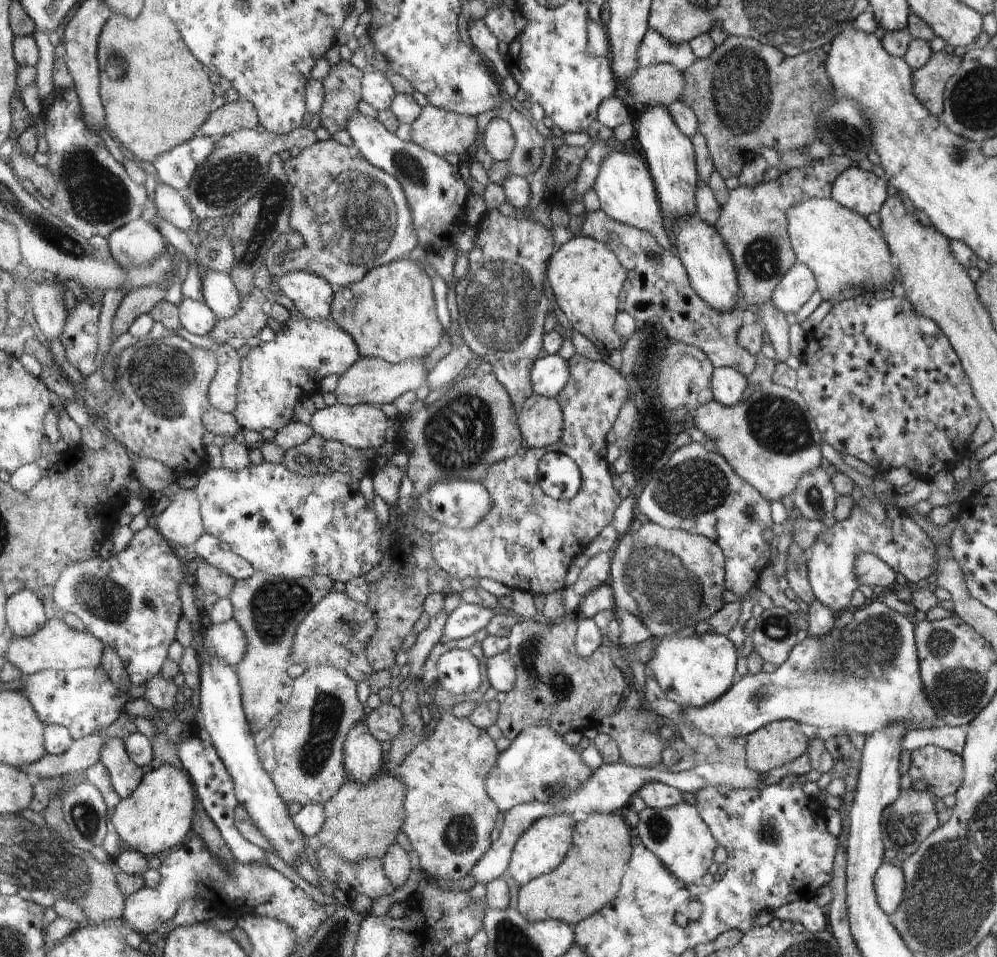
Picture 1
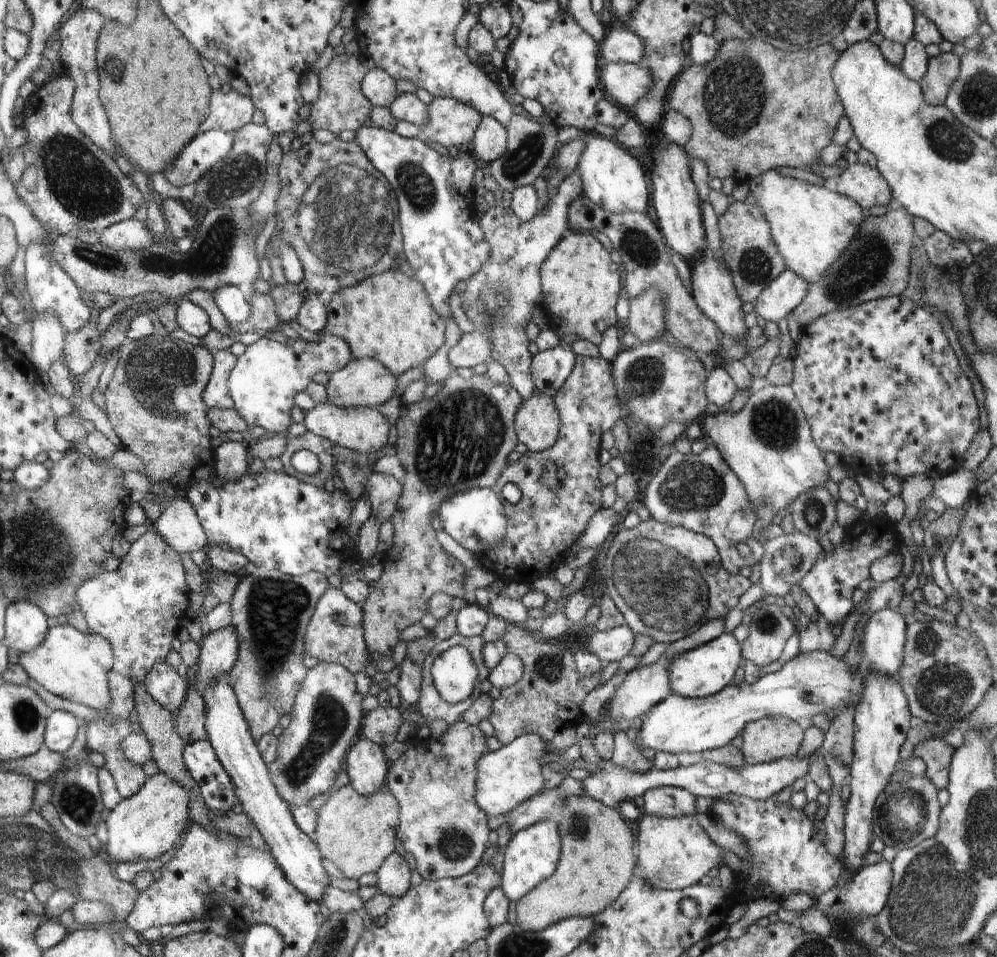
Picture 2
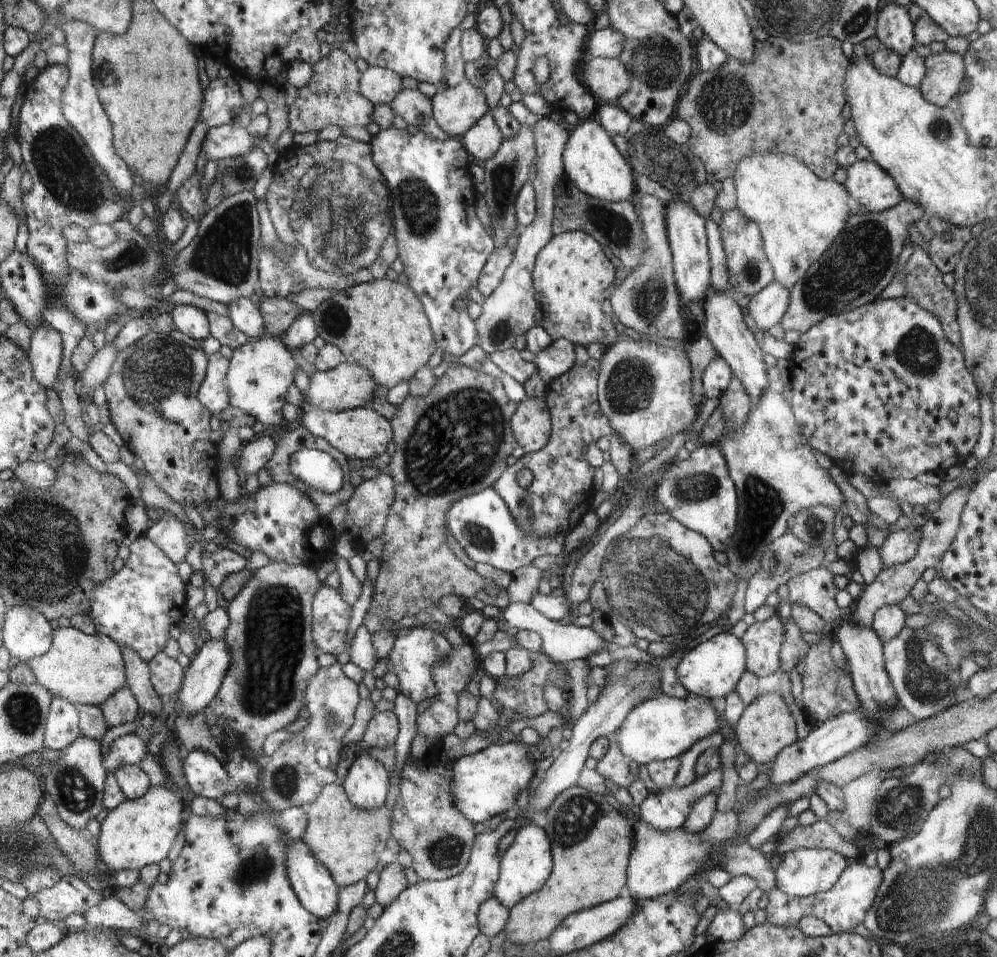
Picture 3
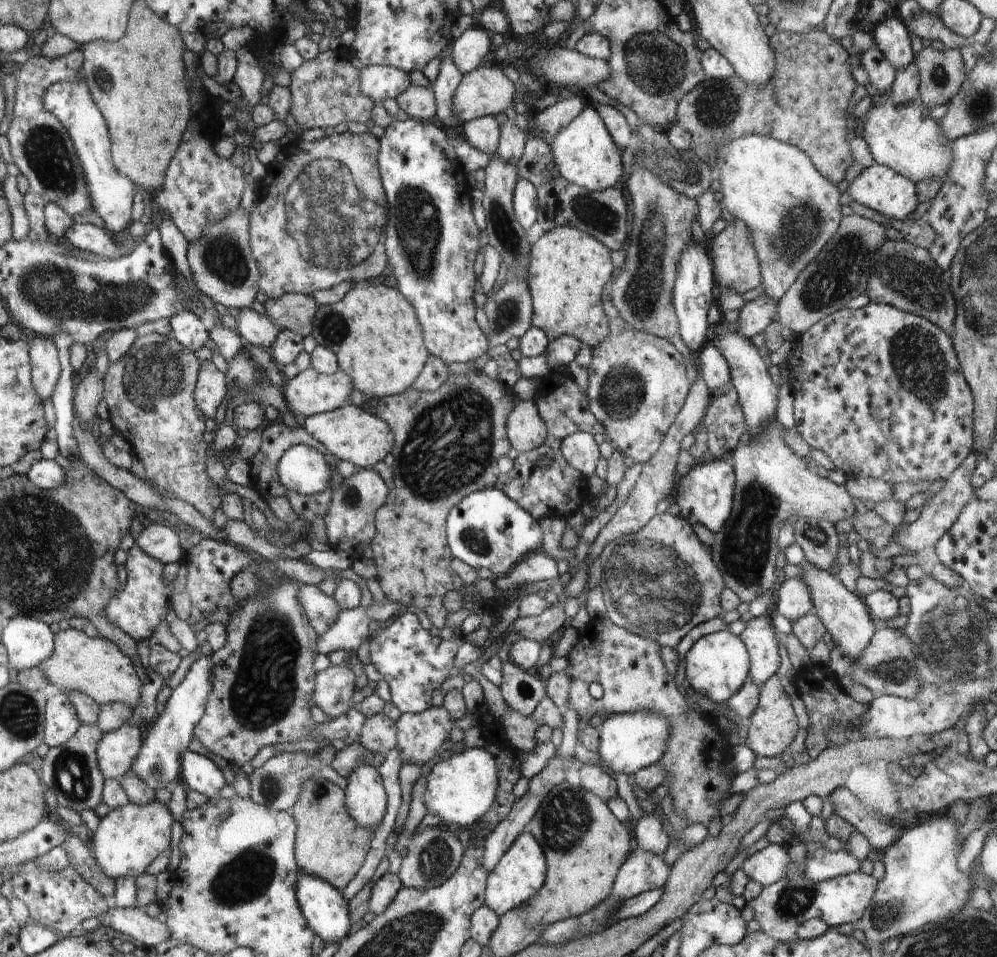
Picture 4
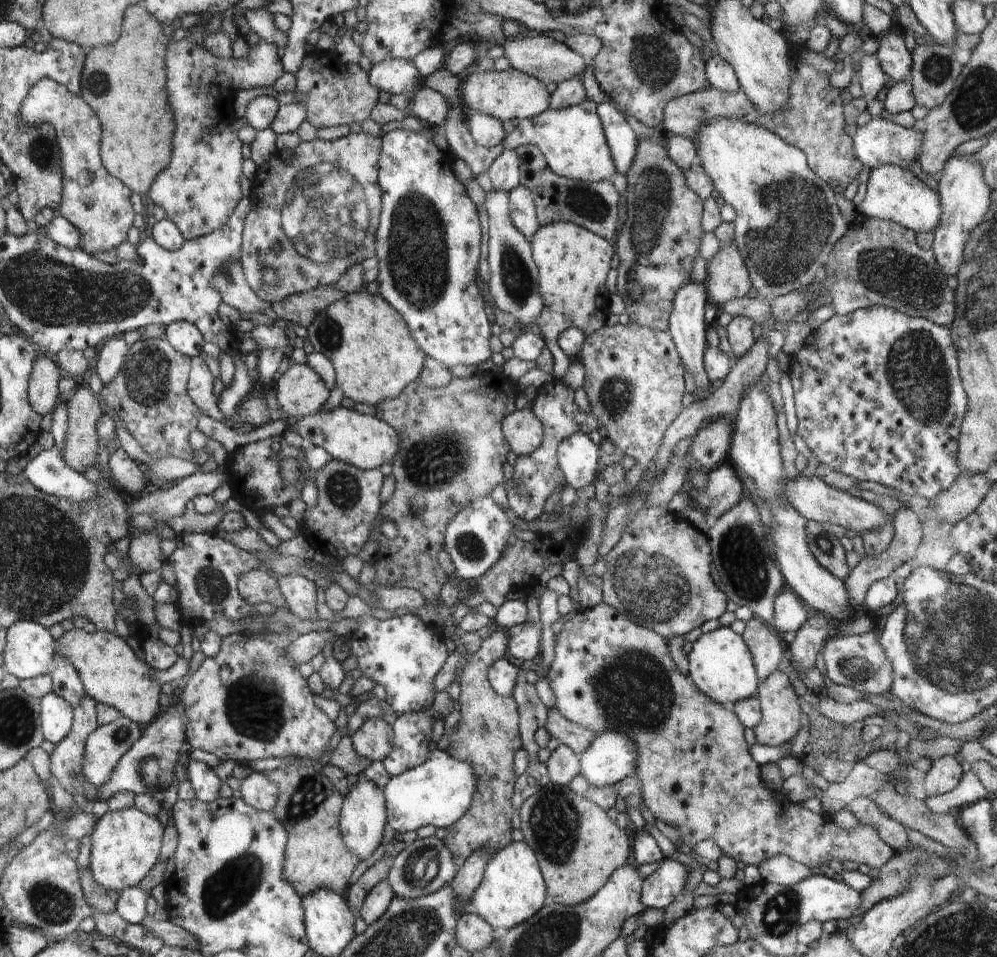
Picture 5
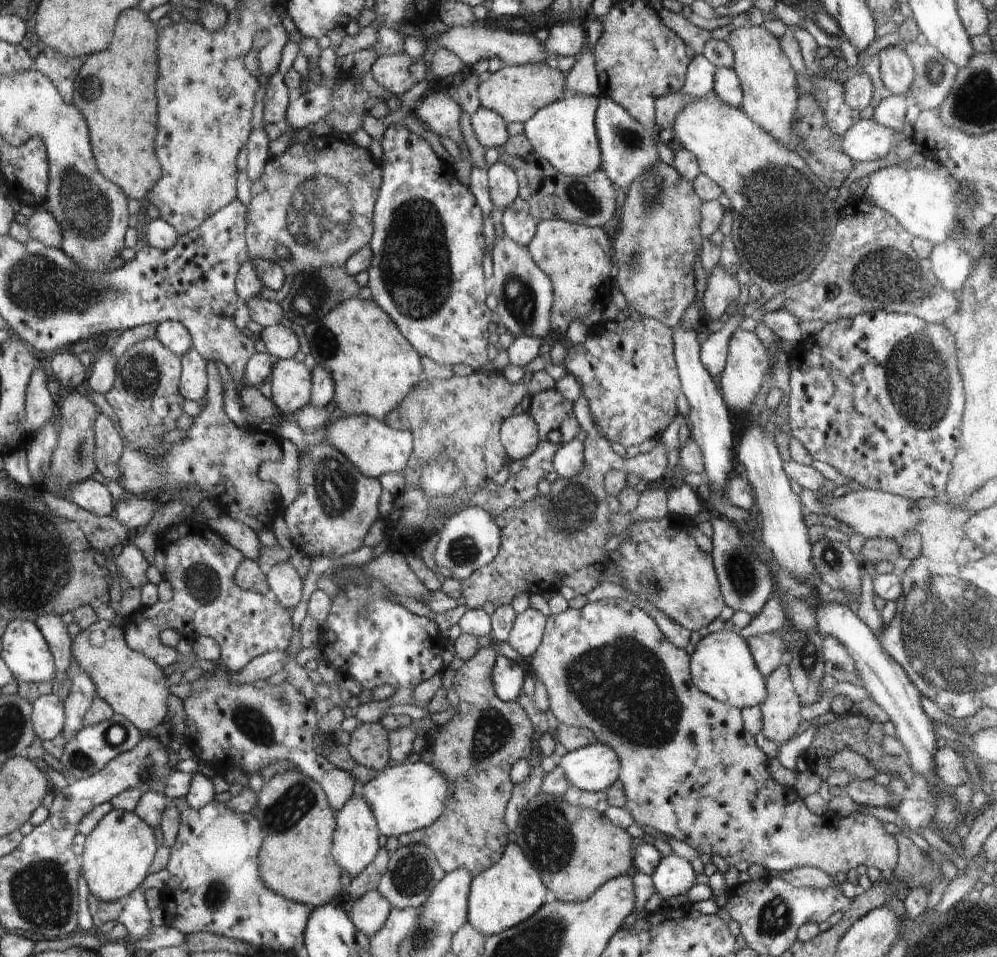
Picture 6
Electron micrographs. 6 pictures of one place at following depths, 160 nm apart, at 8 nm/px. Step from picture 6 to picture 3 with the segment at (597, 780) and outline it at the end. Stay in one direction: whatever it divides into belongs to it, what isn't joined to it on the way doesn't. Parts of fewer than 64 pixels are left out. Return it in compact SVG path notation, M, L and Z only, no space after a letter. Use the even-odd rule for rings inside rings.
M660 692L657 697L636 704L624 718L622 726L616 730L615 737L610 739L618 744L626 760L638 766L679 758L699 740L719 730L717 709L721 709L717 700L709 701L698 696L686 696L681 700Z

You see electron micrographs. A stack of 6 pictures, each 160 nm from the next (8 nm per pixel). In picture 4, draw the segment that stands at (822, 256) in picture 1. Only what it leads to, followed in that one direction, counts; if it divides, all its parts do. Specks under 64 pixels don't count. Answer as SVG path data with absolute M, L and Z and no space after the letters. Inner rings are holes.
M740 136L722 146L716 152L716 168L722 191L720 206L726 208L734 219L746 224L752 246L758 256L760 266L760 286L768 298L776 304L786 290L794 284L796 278L806 266L821 254L822 248L837 232L841 219L841 206L838 186L812 165L811 159L796 146L779 142L772 136Z

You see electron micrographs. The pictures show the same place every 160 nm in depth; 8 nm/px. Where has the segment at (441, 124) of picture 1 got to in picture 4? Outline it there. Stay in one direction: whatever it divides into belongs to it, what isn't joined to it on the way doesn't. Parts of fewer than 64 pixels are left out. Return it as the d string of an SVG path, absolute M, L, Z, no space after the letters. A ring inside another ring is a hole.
M503 65L493 67L479 67L473 72L464 73L452 100L452 112L454 118L458 118L460 123L466 123L481 117L496 116L504 113L514 105L518 84L512 82L502 70Z

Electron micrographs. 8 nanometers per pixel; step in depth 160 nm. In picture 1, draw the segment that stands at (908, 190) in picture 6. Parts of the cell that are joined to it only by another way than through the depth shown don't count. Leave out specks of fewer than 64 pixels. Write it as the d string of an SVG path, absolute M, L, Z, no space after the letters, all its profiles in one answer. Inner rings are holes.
M855 165L838 176L832 186L831 198L867 218L869 214L878 213L889 198L888 185L885 178Z

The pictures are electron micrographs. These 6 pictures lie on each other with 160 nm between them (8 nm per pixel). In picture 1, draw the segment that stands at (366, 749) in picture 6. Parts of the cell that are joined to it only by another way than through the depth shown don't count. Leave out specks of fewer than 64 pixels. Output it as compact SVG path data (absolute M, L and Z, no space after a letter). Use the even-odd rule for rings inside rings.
M382 703L375 710L370 710L370 714L366 716L366 724L368 724L370 733L378 741L391 742L397 739L405 720L400 708L392 706L390 703Z

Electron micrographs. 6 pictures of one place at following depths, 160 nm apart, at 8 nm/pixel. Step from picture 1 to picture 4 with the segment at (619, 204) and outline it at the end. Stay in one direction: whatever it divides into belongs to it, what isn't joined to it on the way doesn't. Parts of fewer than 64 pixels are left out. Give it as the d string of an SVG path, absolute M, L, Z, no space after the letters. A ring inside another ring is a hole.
M587 107L568 126L558 130L549 145L554 164L566 181L589 190L606 190L614 186L622 172L622 160L605 121L596 109Z

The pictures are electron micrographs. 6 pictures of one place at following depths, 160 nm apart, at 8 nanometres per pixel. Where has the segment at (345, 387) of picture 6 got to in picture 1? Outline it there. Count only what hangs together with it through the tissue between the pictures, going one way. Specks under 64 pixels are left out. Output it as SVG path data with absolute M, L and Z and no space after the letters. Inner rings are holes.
M410 259L371 267L360 282L337 289L330 318L353 336L361 357L375 357L390 364L424 359L442 340L432 280Z

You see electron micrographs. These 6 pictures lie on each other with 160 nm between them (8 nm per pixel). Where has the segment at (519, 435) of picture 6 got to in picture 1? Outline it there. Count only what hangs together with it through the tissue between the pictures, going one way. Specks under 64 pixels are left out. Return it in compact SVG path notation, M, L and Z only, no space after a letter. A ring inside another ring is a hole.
M534 394L518 412L517 424L529 449L544 449L561 439L564 410L554 398Z

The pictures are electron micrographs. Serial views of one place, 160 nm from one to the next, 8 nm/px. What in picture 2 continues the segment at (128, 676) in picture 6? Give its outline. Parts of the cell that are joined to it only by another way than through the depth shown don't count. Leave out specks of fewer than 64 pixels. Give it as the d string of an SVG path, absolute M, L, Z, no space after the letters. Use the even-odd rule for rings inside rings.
M66 624L65 626L52 626L45 642L38 644L38 648L19 654L20 667L26 670L31 682L44 687L53 695L65 699L66 702L78 703L92 710L107 711L106 706L112 701L112 694L109 692L109 672L113 668L113 646L105 637L97 633L82 634Z

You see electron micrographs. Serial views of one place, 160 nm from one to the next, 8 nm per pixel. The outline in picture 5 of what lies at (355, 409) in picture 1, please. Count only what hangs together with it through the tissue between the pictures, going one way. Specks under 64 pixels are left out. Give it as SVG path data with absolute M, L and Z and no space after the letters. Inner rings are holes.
M338 407L326 412L305 416L294 424L286 426L296 429L303 438L303 444L324 448L333 459L344 461L361 469L380 469L380 464L392 462L400 450L401 437L393 425L378 417L358 413L354 409Z

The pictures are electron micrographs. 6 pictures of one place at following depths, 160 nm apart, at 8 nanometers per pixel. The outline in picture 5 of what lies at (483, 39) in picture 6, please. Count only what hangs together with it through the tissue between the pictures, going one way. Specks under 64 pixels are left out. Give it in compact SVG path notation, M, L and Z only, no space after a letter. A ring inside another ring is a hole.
M525 34L521 40L507 40L503 47L504 56L507 56L508 60L510 60L512 69L537 78L544 85L550 84L550 82L560 84L579 75L582 77L586 66L593 64L593 61L583 57L580 53L574 52L566 43L557 42L548 36Z

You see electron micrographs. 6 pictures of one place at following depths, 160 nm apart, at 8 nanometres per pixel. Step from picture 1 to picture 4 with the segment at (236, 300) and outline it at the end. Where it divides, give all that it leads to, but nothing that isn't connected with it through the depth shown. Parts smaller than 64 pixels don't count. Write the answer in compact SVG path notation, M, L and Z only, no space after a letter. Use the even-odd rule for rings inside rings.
M253 309L239 310L236 319L236 331L244 338L245 344L256 350L268 351L275 344L280 329L268 317L256 313Z

